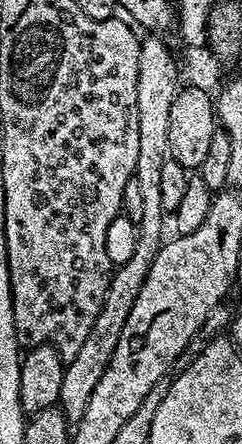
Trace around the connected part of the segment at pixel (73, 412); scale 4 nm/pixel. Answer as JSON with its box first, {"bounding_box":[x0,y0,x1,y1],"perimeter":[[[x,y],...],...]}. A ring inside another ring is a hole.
{"bounding_box":[58,267,140,421],"perimeter":[[[120,267],[113,272],[110,291],[106,295],[105,305],[101,309],[96,325],[90,330],[89,337],[77,346],[76,355],[71,363],[69,360],[63,370],[58,401],[67,420],[77,421],[83,415],[88,397],[91,396],[98,381],[104,377],[105,371],[114,357],[115,345],[122,336],[123,325],[126,323],[122,317],[130,315],[135,303],[132,297],[136,297],[134,293],[140,293],[136,287],[138,287],[138,277],[128,277],[128,269]]]}

